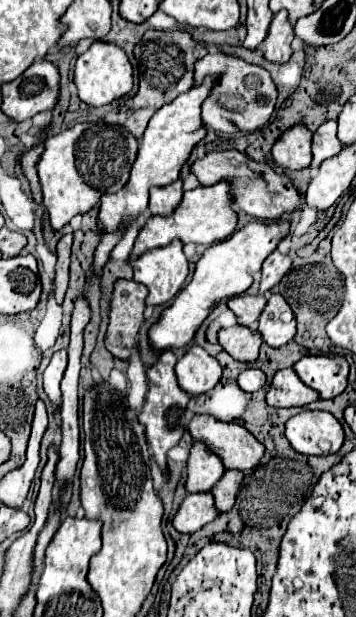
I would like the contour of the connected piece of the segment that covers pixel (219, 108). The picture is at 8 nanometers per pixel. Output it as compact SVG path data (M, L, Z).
M206 54L200 62L196 62L194 70L194 80L196 84L202 82L206 74L222 74L220 82L214 86L210 98L202 104L202 120L208 128L224 132L224 134L234 134L234 132L254 132L256 128L262 128L276 106L276 84L270 78L270 74L256 66L248 64L240 58L226 56L226 54Z

